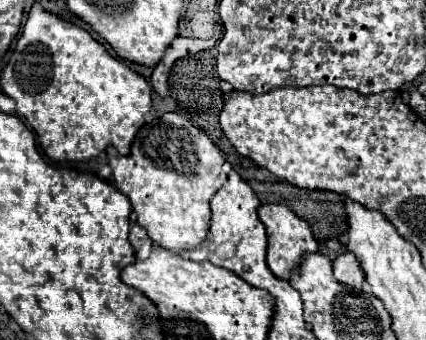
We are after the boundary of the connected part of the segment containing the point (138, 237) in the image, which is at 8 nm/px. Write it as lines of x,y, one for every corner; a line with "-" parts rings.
133,225
131,233
129,233
129,241
131,241
133,249
137,251
143,245
143,241
147,241
147,231
143,227
139,227
139,225

